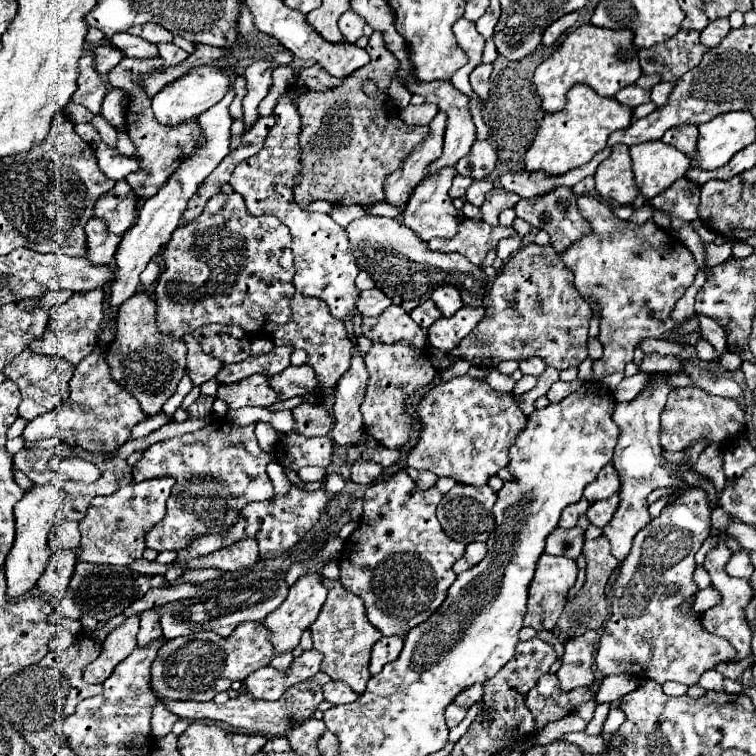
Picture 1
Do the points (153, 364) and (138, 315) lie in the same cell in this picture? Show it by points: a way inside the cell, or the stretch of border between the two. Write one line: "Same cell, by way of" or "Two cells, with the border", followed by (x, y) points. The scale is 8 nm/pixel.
Same cell, by way of (149, 344)

